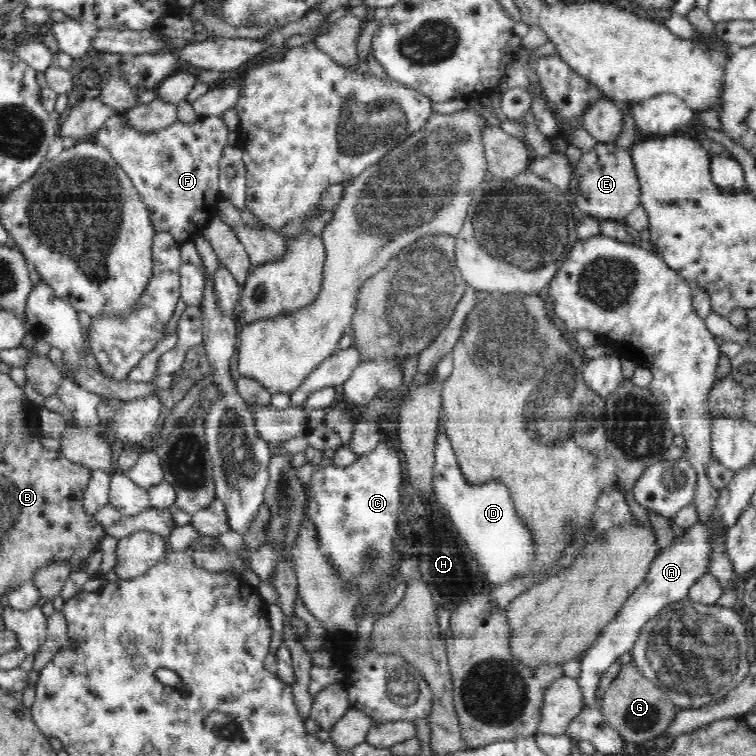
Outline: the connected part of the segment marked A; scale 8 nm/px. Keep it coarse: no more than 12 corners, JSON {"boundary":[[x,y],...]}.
{"boundary":[[700,518],[652,559],[643,584],[583,656],[583,707],[662,608],[708,573]]}

